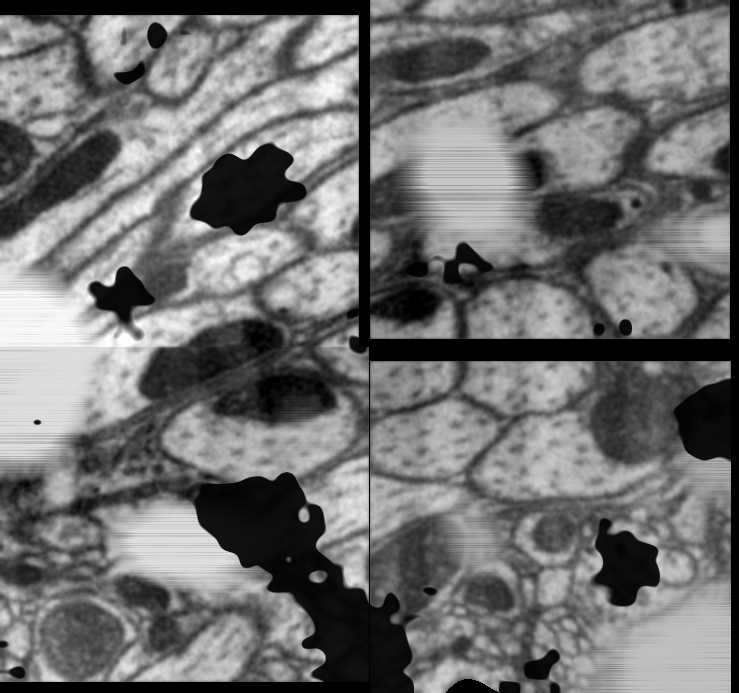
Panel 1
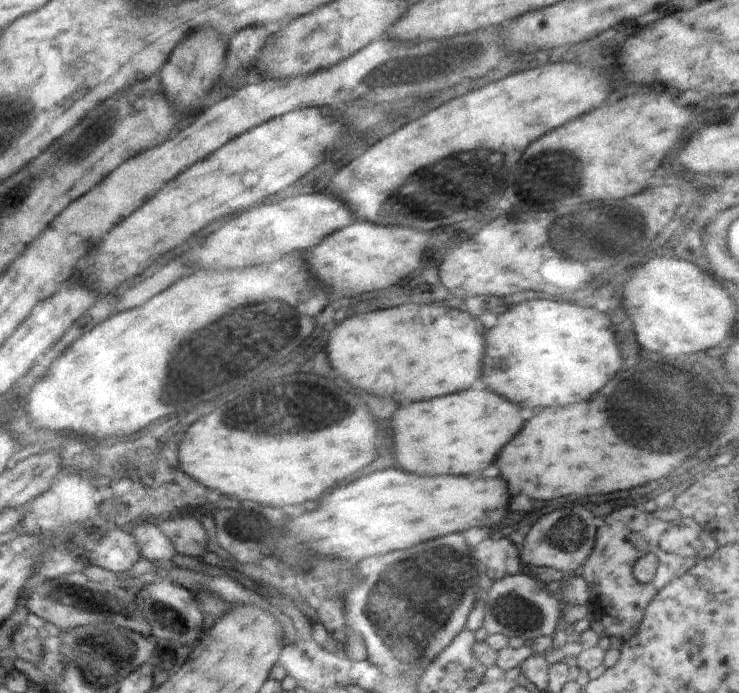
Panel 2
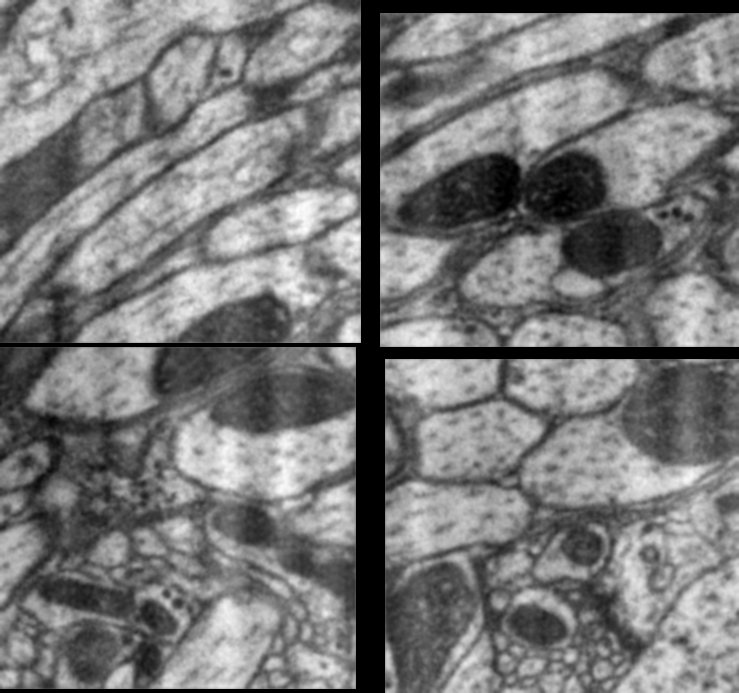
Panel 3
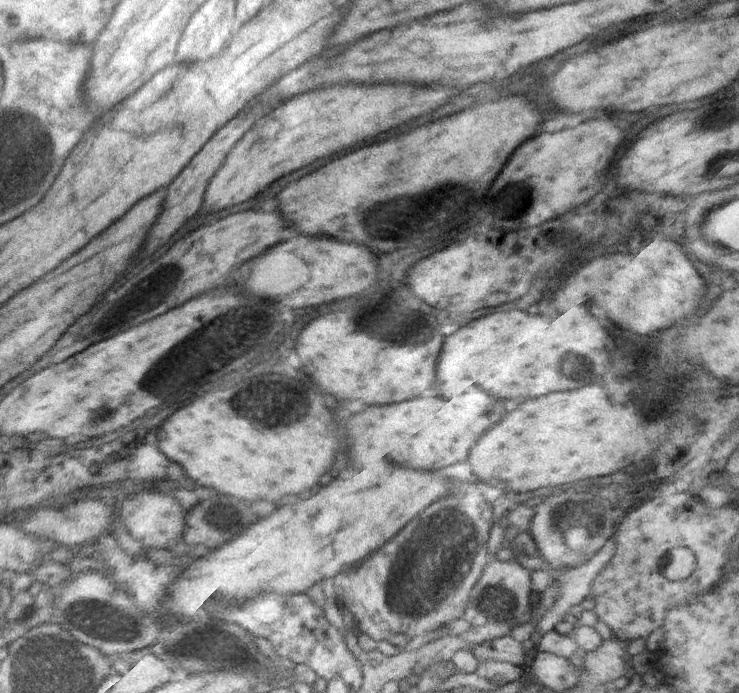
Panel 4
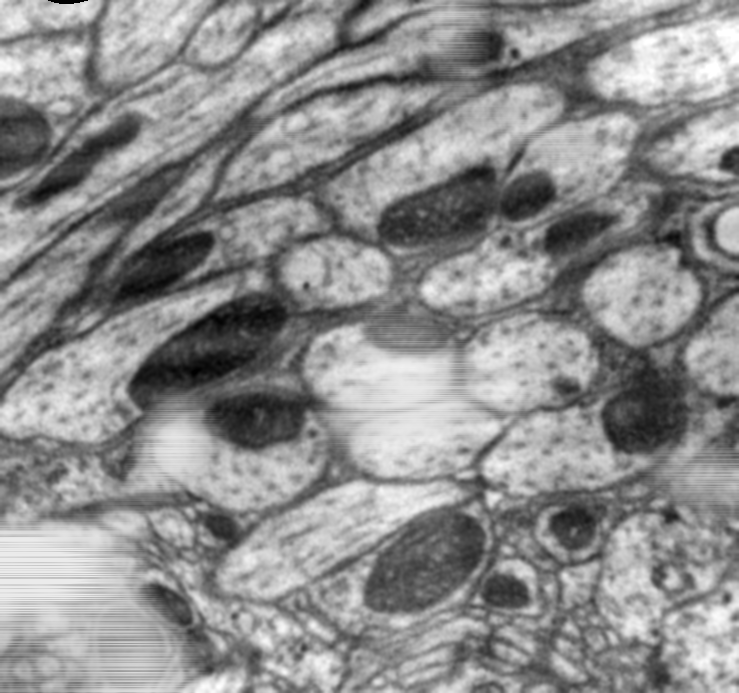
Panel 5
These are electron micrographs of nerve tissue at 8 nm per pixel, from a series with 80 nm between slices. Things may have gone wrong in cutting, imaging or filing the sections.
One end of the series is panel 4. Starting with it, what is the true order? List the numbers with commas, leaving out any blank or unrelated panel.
4, 5, 1, 2, 3

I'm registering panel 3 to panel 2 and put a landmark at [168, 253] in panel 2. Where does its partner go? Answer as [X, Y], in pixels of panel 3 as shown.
[159, 249]

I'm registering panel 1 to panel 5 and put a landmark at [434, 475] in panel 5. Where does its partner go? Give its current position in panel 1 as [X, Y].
[426, 480]

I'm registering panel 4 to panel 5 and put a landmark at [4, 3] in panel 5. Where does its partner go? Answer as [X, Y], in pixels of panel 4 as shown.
[15, 7]

